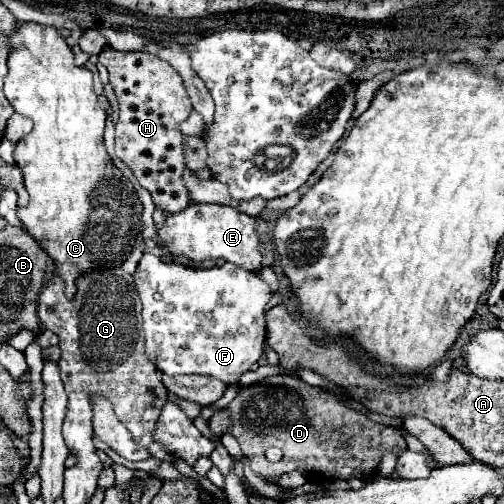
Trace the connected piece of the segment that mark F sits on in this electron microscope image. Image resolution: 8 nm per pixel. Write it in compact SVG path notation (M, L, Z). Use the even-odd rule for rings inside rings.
M146 253L134 271L136 291L144 305L146 355L166 375L208 375L226 385L238 385L240 377L264 353L264 307L272 289L258 273L224 263L210 269L194 269L164 263Z

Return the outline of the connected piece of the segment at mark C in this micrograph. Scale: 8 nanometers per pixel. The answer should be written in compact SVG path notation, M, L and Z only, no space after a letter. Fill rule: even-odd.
M28 23L18 25L18 31L10 35L10 43L10 71L4 79L4 95L16 113L34 121L34 129L18 141L14 151L14 161L22 169L24 187L30 193L28 207L18 207L16 217L26 233L52 257L56 263L56 275L62 277L66 285L64 291L68 299L74 299L76 279L80 275L106 267L118 267L118 263L130 255L144 229L140 223L144 207L134 189L128 189L128 181L122 177L122 171L106 153L102 141L106 113L92 89L92 73L74 63L74 53L66 45L64 37L54 27Z

